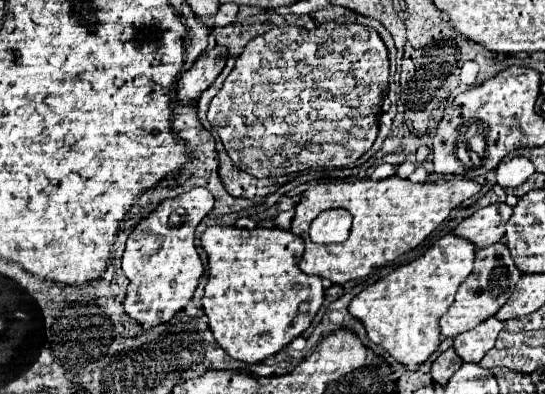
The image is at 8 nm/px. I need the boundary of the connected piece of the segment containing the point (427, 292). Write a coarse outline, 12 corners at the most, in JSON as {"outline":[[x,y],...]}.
{"outline":[[448,233],[360,291],[348,311],[408,369],[438,321],[478,247]]}

